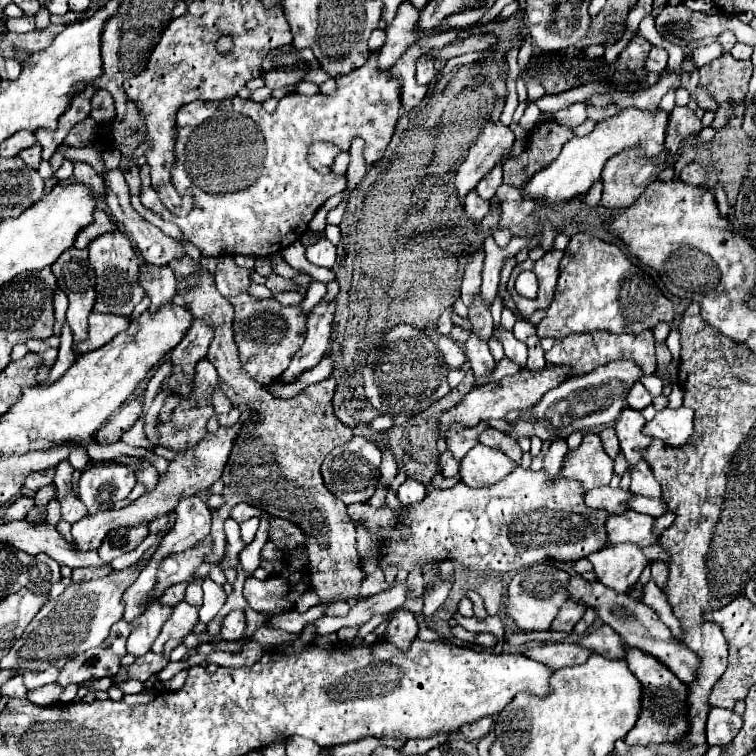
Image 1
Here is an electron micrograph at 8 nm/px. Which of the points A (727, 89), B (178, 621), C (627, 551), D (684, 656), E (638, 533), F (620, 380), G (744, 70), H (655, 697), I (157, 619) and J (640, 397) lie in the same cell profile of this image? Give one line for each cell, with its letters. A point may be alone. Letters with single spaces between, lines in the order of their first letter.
A G
B
C
D
E
F
H
I
J

